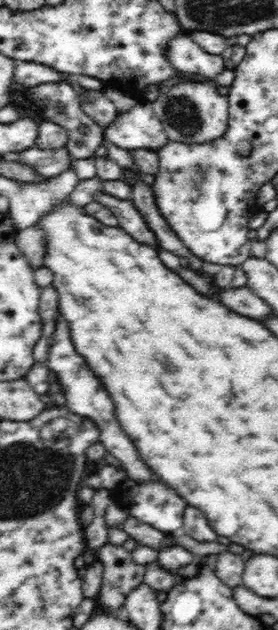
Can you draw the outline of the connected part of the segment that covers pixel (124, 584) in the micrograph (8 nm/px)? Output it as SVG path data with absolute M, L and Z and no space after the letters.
M109 541L99 548L96 558L103 568L102 584L95 604L108 613L123 614L125 597L144 583L145 566L137 564L130 551Z

